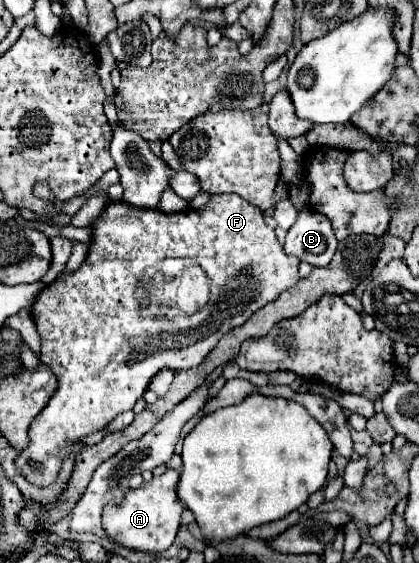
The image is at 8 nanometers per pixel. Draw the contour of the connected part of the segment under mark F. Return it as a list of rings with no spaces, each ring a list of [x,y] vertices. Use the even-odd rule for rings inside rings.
[[[235,193],[213,195],[205,207],[201,207],[201,209],[187,207],[181,213],[163,213],[159,209],[155,209],[155,211],[135,211],[135,207],[127,207],[127,203],[123,203],[123,201],[109,201],[103,207],[103,211],[99,213],[99,217],[95,219],[95,227],[91,225],[89,253],[87,253],[83,265],[79,267],[79,271],[59,275],[53,283],[49,283],[47,287],[43,287],[43,291],[39,293],[39,299],[35,299],[35,307],[31,307],[37,331],[41,335],[41,363],[47,365],[55,373],[55,377],[57,377],[57,389],[51,395],[47,407],[35,417],[35,421],[31,425],[31,443],[29,443],[27,449],[19,451],[19,459],[17,459],[19,471],[31,483],[37,483],[37,487],[51,485],[57,479],[61,461],[65,459],[65,455],[69,453],[69,449],[75,449],[75,447],[81,445],[79,443],[81,437],[105,429],[119,413],[133,409],[135,401],[141,399],[141,395],[147,389],[149,381],[161,369],[181,371],[181,369],[197,367],[211,353],[211,349],[219,343],[219,339],[227,331],[231,331],[233,327],[243,325],[255,311],[259,311],[267,303],[275,301],[285,289],[293,287],[299,281],[299,263],[301,263],[299,259],[295,259],[295,257],[291,257],[291,255],[287,255],[283,251],[283,245],[277,241],[273,227],[269,227],[263,221],[263,213],[257,207],[253,207],[251,203],[247,203],[245,199],[241,199],[239,195],[235,195]],[[181,281],[205,281],[205,285],[193,283],[193,285],[187,285],[183,289]]]

